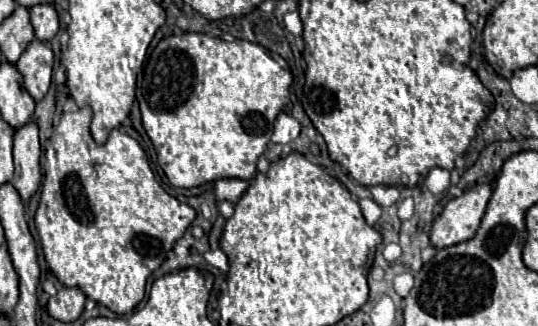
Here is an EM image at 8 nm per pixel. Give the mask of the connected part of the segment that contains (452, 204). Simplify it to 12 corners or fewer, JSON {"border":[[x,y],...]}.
{"border":[[489,185],[449,201],[433,223],[435,249],[469,241],[479,229]]}

